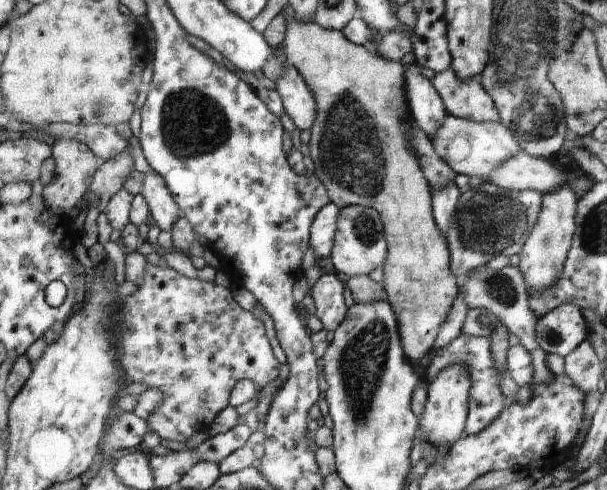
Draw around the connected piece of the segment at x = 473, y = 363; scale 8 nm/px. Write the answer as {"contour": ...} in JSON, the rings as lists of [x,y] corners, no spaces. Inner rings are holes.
{"contour":[[[465,334],[458,335],[452,343],[448,343],[444,349],[435,351],[422,366],[427,383],[431,382],[448,365],[464,365],[468,367],[472,379],[472,389],[469,397],[469,415],[465,423],[465,431],[461,437],[476,435],[484,432],[489,424],[497,420],[504,411],[504,395],[501,392],[501,373],[498,371],[496,358],[493,356],[492,338],[476,337]]]}

